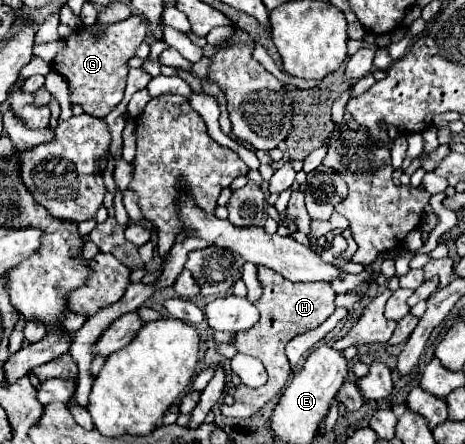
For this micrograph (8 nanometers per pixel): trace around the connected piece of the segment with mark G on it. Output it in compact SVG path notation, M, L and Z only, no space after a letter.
M130 16L128 20L114 22L100 30L96 24L80 26L64 40L66 46L52 60L52 68L68 82L70 102L80 104L86 114L94 118L108 116L124 98L128 60L134 56L136 48L146 38L146 22L140 16Z

